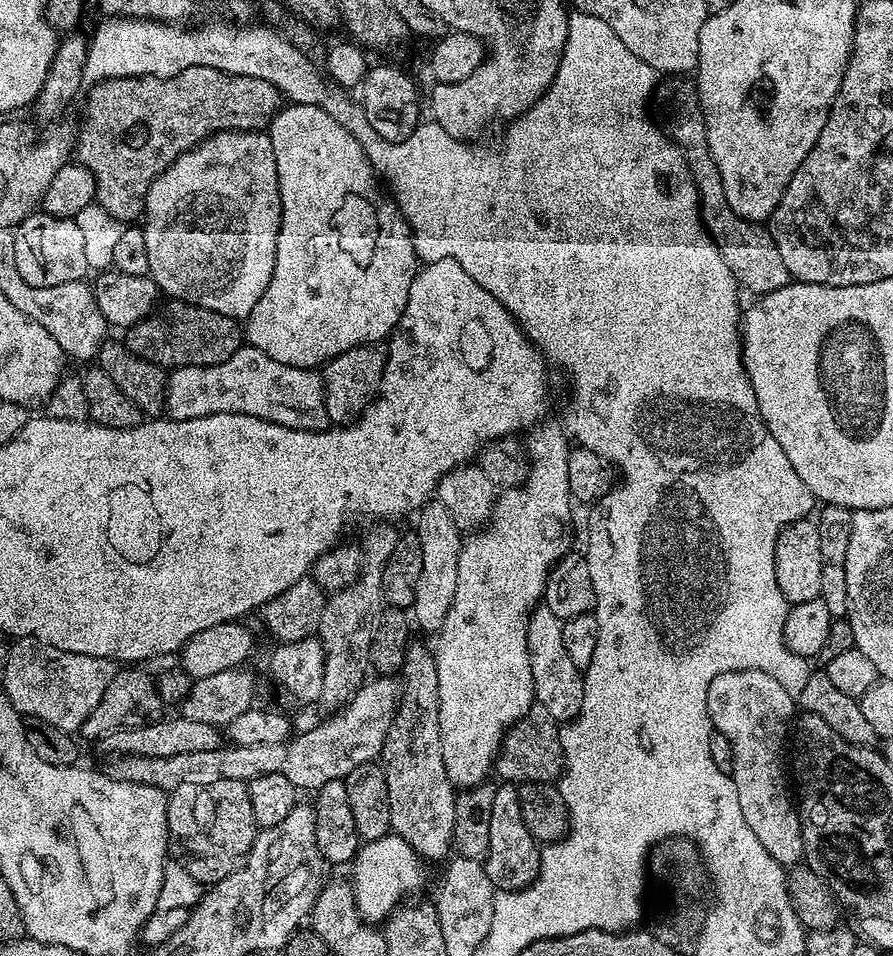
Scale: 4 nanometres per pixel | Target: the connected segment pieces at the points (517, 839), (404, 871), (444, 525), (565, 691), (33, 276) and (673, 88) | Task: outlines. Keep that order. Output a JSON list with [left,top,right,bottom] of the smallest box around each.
[[482,782,541,892],[350,834,424,926],[410,502,462,634],[528,606,584,722],[14,210,89,288],[654,78,790,297]]

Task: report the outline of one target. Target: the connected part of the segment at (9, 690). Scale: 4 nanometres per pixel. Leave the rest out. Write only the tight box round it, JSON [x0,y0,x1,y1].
[2,638,117,733]

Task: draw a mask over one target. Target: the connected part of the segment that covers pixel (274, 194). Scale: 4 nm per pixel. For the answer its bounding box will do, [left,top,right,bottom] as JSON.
[142,131,282,321]

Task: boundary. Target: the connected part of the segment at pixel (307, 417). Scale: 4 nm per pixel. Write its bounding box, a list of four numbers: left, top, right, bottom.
[164,346,329,432]

